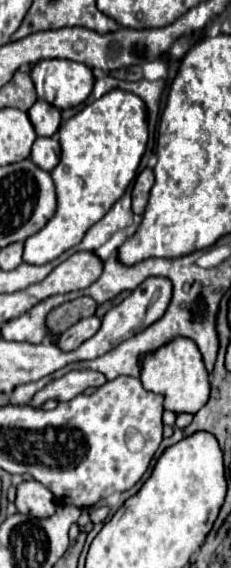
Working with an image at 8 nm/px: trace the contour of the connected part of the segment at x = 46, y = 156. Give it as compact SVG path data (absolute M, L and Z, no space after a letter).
M37 137L31 149L31 161L43 171L53 171L59 163L61 147L57 137Z

